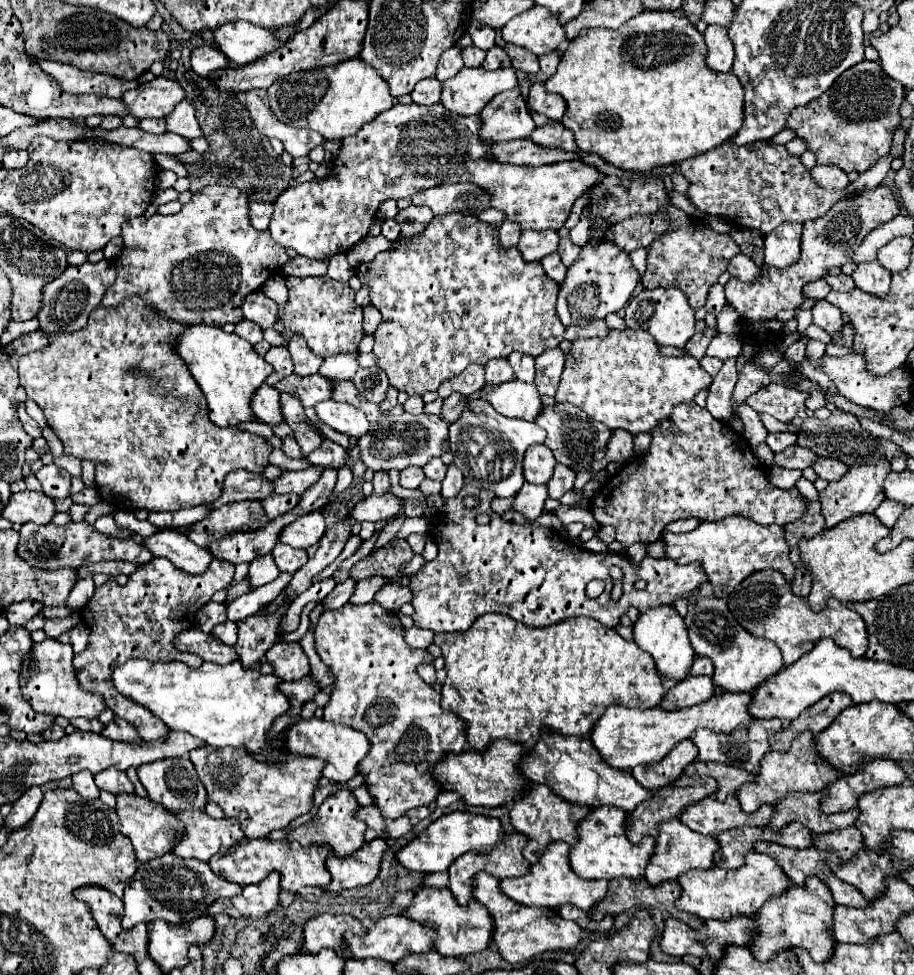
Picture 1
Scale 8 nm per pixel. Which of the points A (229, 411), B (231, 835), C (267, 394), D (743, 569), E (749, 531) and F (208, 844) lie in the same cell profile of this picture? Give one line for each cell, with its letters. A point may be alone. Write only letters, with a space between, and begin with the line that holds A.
A
B F
C
D E

